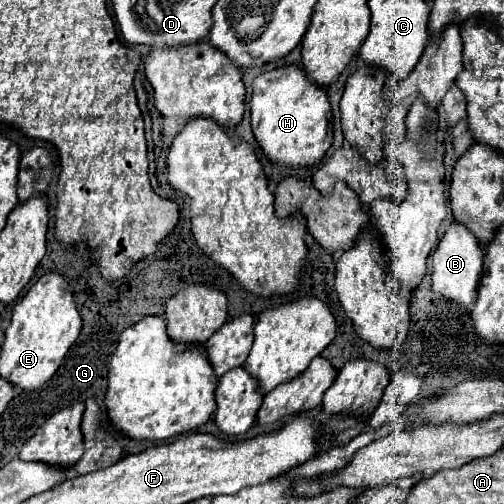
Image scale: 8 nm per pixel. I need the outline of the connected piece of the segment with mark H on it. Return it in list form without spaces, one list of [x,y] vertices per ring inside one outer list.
[[[284,64],[260,72],[252,82],[252,130],[264,154],[286,168],[312,166],[332,144],[332,106],[324,86],[308,80],[298,64]]]

